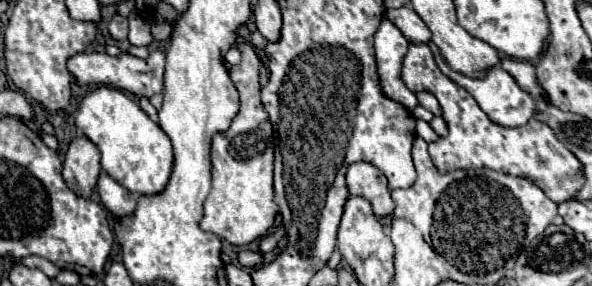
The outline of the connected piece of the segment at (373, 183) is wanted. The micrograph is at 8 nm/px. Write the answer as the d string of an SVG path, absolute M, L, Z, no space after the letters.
M352 163L346 173L346 185L350 195L366 197L372 203L374 213L378 217L390 215L396 207L396 203L392 203L390 197L388 179L384 179L384 173L378 167L372 167L372 163Z

